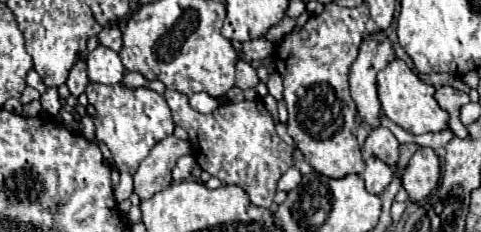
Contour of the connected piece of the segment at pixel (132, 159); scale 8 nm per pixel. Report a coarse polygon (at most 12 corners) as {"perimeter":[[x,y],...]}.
{"perimeter":[[88,83],[98,141],[134,173],[172,135],[164,97]]}

